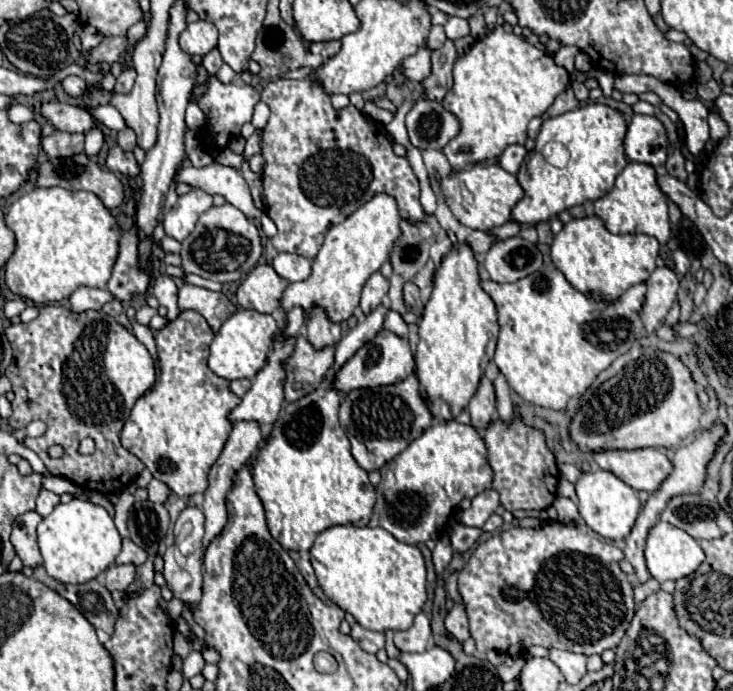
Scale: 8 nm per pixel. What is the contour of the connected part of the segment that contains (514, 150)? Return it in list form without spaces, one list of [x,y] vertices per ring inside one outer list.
[[[510,145],[502,155],[500,155],[500,167],[506,169],[508,173],[518,173],[524,157],[528,151],[522,145]]]

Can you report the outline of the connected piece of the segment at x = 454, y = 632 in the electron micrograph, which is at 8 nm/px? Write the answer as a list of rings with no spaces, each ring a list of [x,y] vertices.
[[[456,603],[452,607],[452,611],[448,613],[448,617],[444,619],[444,625],[446,625],[446,631],[454,639],[458,639],[460,643],[464,643],[470,637],[470,633],[468,633],[468,617],[464,613],[464,605],[462,603]]]

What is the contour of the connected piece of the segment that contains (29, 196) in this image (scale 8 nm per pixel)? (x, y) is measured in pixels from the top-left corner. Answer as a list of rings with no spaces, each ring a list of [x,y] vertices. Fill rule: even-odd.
[[[36,187],[10,205],[6,225],[16,233],[16,251],[6,263],[6,285],[12,293],[44,305],[68,299],[82,285],[106,289],[122,229],[94,193]]]

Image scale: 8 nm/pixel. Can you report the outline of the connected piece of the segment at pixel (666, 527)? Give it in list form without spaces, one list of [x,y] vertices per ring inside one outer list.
[[[660,521],[646,541],[646,563],[658,583],[692,575],[704,561],[704,551],[686,531]]]

